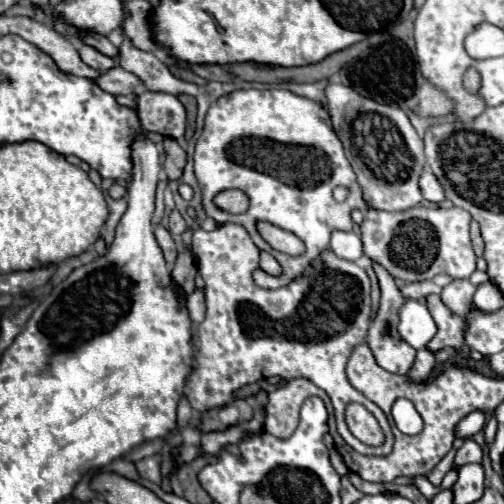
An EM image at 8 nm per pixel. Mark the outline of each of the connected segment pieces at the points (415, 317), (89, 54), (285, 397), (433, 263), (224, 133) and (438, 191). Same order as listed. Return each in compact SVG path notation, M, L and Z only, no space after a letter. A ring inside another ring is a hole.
M406 300L398 312L398 334L412 348L422 350L438 332L428 308L418 300Z
M78 44L78 54L80 54L82 62L86 62L90 68L94 68L98 72L106 72L106 70L116 66L116 60L100 54L96 48L86 46L86 44Z
M298 378L286 382L282 388L268 394L264 410L264 430L276 438L288 438L298 424L298 412L308 396L320 396L326 400L322 390L310 380Z
M370 208L362 222L364 254L382 264L394 278L404 282L430 280L436 274L470 278L476 270L476 254L470 242L470 214L462 208L424 208L382 212Z
M234 90L222 98L218 98L206 112L206 120L204 120L204 128L200 138L196 140L196 148L194 148L194 174L202 192L202 206L206 210L206 216L214 218L220 224L232 222L232 224L240 224L248 230L248 234L252 236L254 244L260 250L270 252L282 266L284 274L280 278L272 278L268 274L254 274L254 280L260 288L276 288L282 286L284 282L294 280L296 276L300 276L312 260L316 260L316 256L320 256L320 252L324 252L328 248L330 242L330 234L332 230L352 230L354 222L350 218L352 210L362 210L366 208L366 202L360 194L360 186L356 184L356 176L344 156L342 144L338 140L338 136L332 130L332 122L328 112L314 100L296 96L288 90ZM336 186L346 186L350 190L348 198L344 202L336 202L332 196L332 190ZM228 188L240 188L246 196L248 196L248 210L244 214L228 214L220 208L216 208L212 204L212 198ZM258 220L266 220L282 230L288 230L292 234L296 234L300 240L304 240L306 244L306 254L292 258L288 254L276 252L274 248L270 248L268 242L262 240L262 236L256 230L256 222Z
M428 166L424 168L424 172L420 176L420 190L422 190L422 196L430 202L442 202L444 200L444 190L440 188L440 182L436 180L436 176L432 176Z

